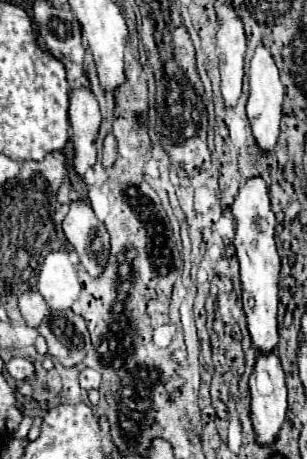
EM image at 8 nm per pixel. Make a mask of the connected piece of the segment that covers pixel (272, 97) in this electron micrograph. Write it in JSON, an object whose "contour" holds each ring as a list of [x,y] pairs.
{"contour":[[[259,44],[255,48],[255,54],[251,58],[251,66],[249,66],[249,100],[247,100],[247,118],[251,122],[253,128],[253,136],[257,146],[263,152],[269,152],[277,138],[279,138],[279,122],[281,122],[281,104],[283,104],[283,94],[285,94],[285,86],[279,80],[279,70],[275,66],[275,60],[269,52],[267,46]]]}

